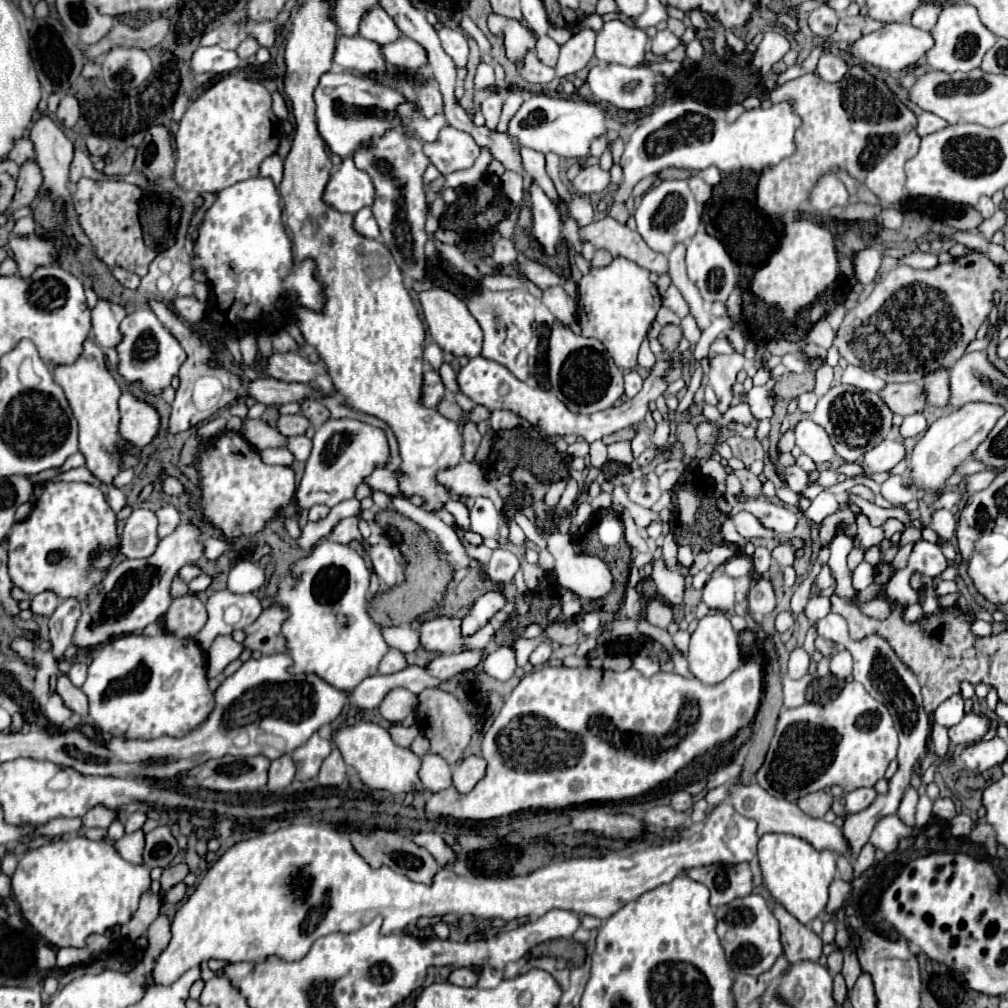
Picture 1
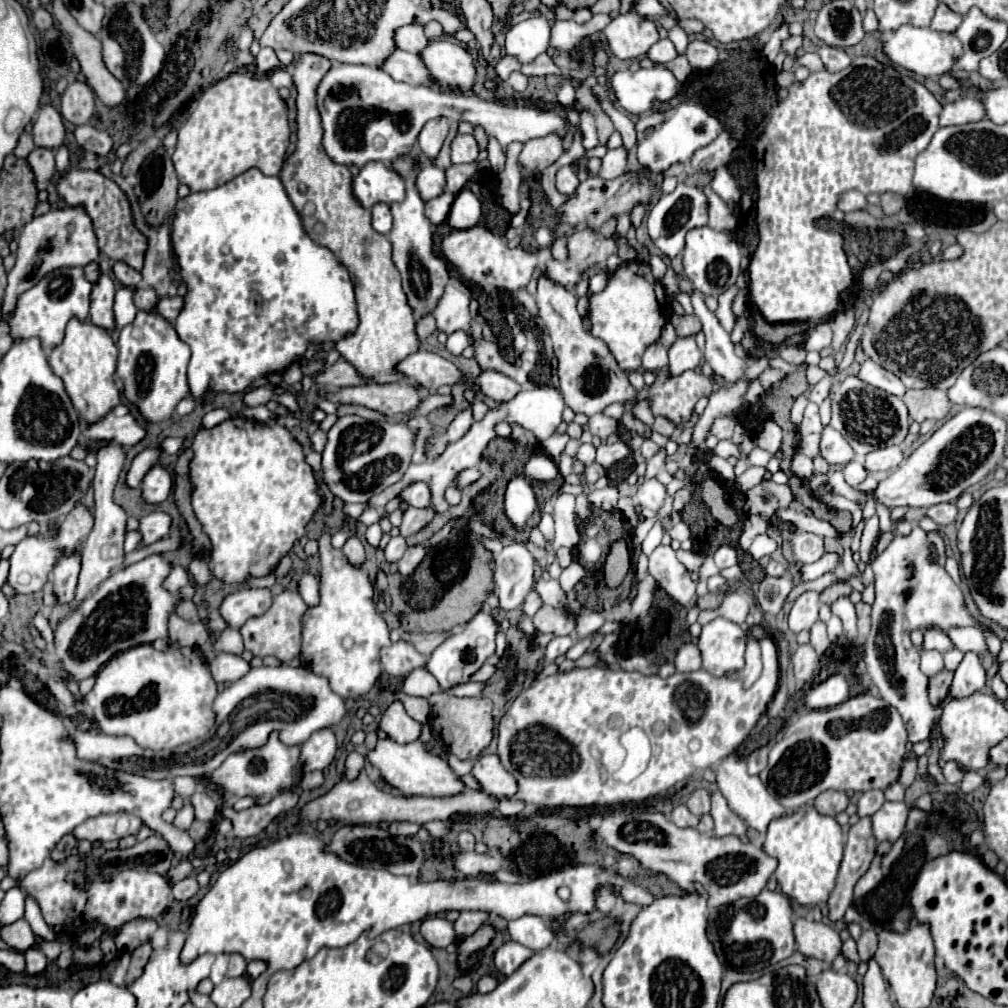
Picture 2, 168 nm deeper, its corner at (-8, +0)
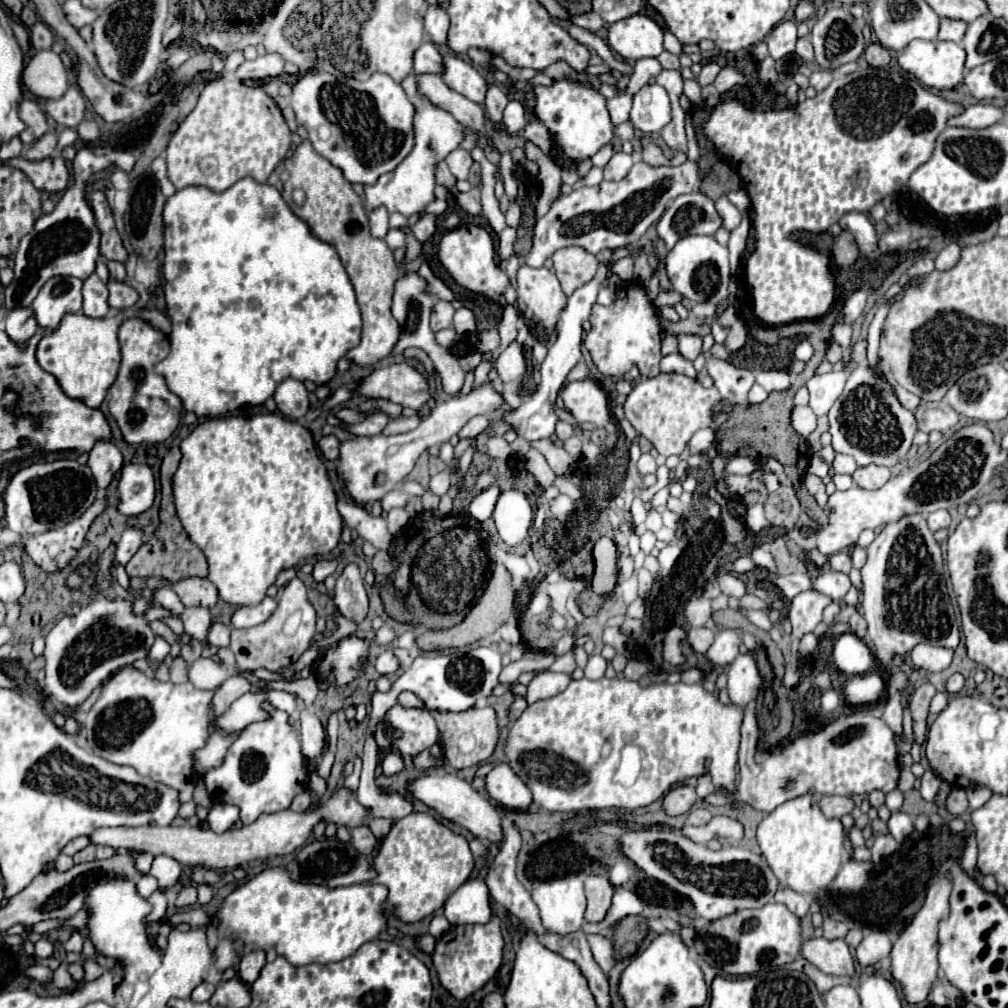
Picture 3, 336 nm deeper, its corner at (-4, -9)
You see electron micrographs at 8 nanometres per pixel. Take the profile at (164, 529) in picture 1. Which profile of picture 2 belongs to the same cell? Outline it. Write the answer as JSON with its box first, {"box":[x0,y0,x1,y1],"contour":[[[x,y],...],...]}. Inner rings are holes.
{"box":[138,512,170,546],"contour":[[[150,512],[140,518],[138,532],[142,536],[142,546],[162,540],[170,532],[170,516],[166,512]]]}

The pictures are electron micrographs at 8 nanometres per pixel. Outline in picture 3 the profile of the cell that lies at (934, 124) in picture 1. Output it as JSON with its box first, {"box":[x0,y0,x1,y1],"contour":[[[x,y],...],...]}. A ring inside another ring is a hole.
{"box":[950,103,1006,129],"contour":[[[976,103],[966,107],[960,115],[950,117],[950,127],[968,127],[968,129],[984,129],[1006,117],[1006,111],[988,103]]]}

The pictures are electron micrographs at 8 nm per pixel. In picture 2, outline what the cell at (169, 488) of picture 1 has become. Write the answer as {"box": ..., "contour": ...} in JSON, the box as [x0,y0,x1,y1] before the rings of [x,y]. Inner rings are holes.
{"box":[140,466,172,504],"contour":[[[152,466],[140,484],[142,500],[148,504],[160,504],[172,490],[172,476],[162,466]]]}

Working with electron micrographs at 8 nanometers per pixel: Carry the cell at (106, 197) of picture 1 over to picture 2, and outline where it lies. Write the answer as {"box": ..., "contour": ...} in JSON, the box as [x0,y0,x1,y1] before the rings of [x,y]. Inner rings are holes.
{"box":[54,168,148,270],"contour":[[[70,168],[64,174],[56,174],[54,188],[60,198],[66,200],[68,206],[82,204],[88,212],[88,216],[94,222],[94,232],[98,236],[98,248],[102,254],[106,254],[112,260],[122,260],[130,264],[136,270],[142,270],[144,252],[148,248],[148,240],[136,230],[130,214],[130,204],[124,196],[124,192],[114,184],[110,178],[102,176],[94,170],[82,170],[82,168]]]}

